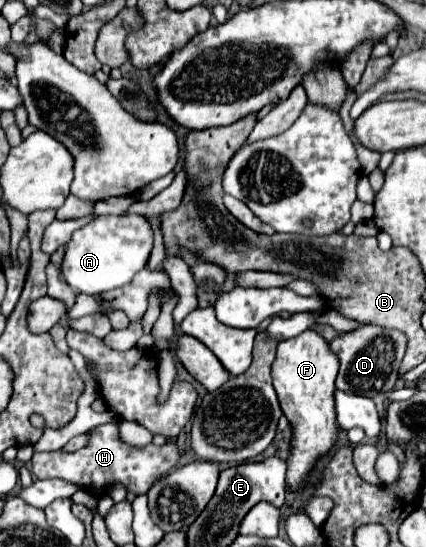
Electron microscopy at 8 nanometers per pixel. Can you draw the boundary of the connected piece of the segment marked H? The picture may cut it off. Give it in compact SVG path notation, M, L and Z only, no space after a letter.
M117 422L99 425L91 431L89 443L75 451L75 453L65 453L65 451L53 451L53 453L33 453L31 459L31 473L37 479L51 479L59 477L71 483L77 483L85 489L91 489L97 495L105 493L105 487L113 483L123 483L129 491L141 495L147 493L159 477L163 477L169 469L173 469L179 461L179 451L173 443L165 443L163 447L155 447L149 443L143 449L131 447L119 439L119 424Z

